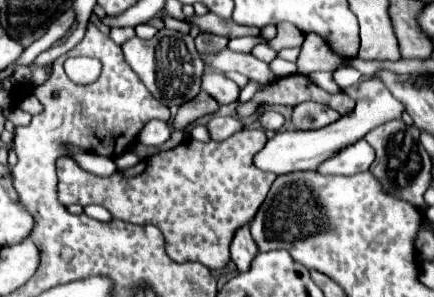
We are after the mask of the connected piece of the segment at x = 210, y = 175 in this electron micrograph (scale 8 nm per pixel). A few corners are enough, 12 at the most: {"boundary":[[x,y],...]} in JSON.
{"boundary":[[265,132],[185,140],[95,176],[56,162],[63,206],[153,224],[178,263],[223,270],[275,174]]}

